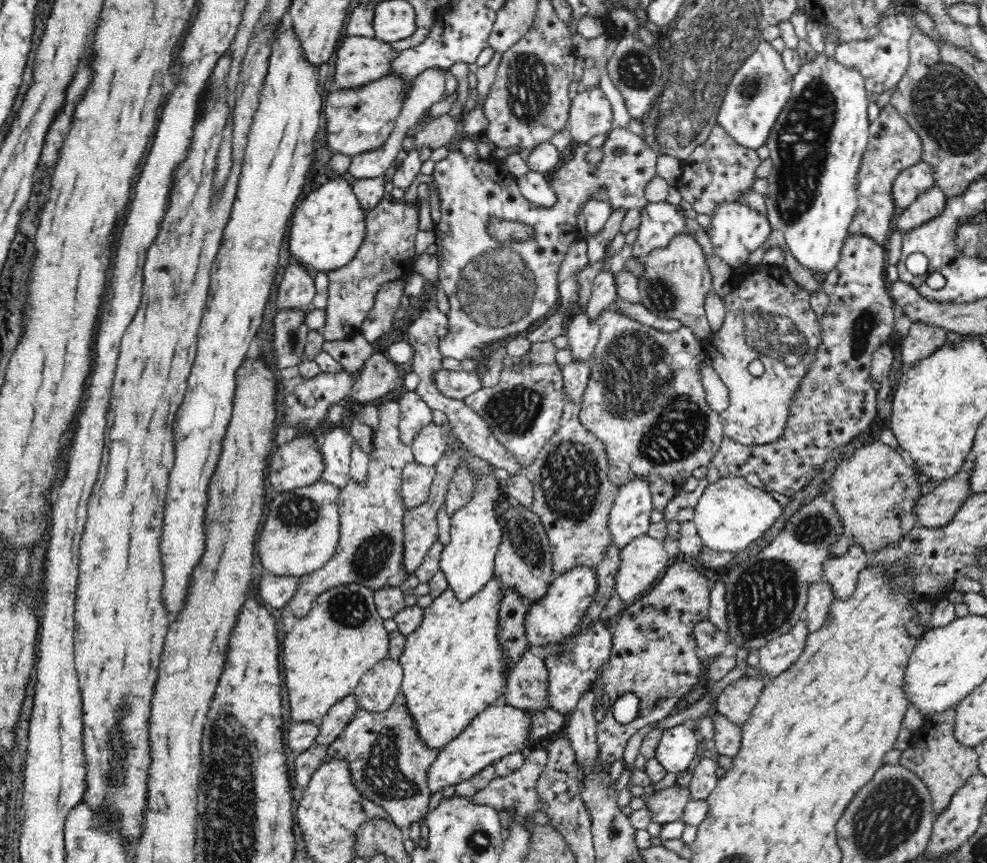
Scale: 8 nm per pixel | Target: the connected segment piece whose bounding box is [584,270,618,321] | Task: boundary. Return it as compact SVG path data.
M601 271L596 278L594 278L594 285L592 286L592 293L590 295L587 305L584 307L585 313L590 320L596 320L598 316L605 310L611 307L616 300L616 281L614 281L612 271Z

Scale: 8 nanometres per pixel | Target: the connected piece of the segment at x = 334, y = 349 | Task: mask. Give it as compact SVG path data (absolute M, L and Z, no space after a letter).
M361 333L345 340L326 341L322 351L328 353L336 362L341 362L342 370L349 374L361 371L366 360L374 355L372 344Z

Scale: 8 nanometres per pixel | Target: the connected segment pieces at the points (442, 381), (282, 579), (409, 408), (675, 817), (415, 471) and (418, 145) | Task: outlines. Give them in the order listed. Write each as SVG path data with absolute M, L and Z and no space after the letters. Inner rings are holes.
M478 363L473 372L454 371L440 367L435 372L435 385L444 396L464 401L466 396L482 388L481 376L484 364Z
M265 572L258 583L258 596L272 608L284 608L294 596L300 576L276 576Z
M407 391L397 403L400 407L399 437L402 444L411 446L416 434L432 423L432 410L415 391Z
M673 785L663 790L653 791L651 796L645 797L645 804L650 811L652 821L664 825L668 822L680 822L684 805L690 800L689 787Z
M416 461L406 464L402 475L402 500L407 509L424 504L435 478L435 466L422 466Z
M449 113L430 119L423 129L413 136L413 150L420 152L422 148L431 148L433 151L456 141L460 137L461 120L452 118Z

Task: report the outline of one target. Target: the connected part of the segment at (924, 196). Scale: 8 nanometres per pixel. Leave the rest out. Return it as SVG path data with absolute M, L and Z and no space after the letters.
M932 185L921 192L912 202L912 205L901 209L897 214L894 225L897 225L902 235L912 232L916 227L934 220L944 212L947 196L938 185Z

